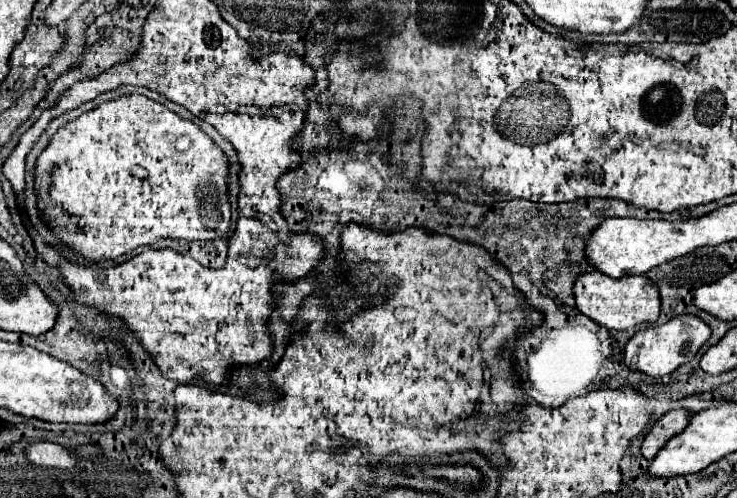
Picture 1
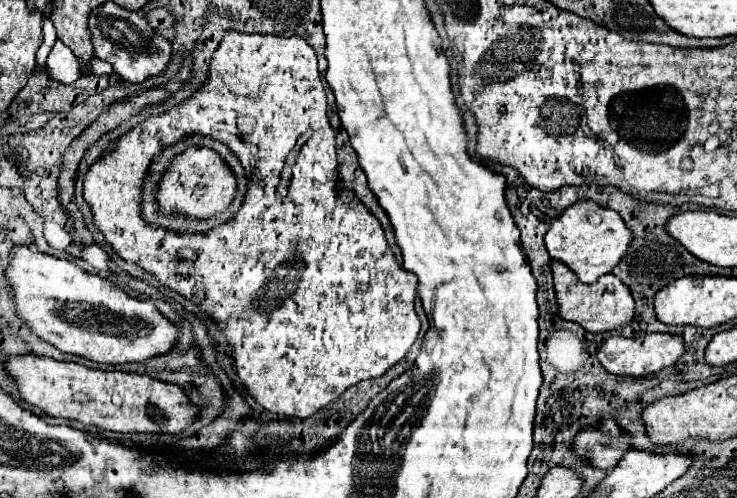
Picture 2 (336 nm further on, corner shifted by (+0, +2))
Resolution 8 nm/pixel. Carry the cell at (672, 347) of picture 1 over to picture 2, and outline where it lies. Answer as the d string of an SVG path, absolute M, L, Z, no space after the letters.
M647 333L635 339L627 339L621 335L607 337L599 349L597 359L599 363L613 375L629 375L629 377L647 377L663 367L673 365L683 355L683 339L679 335L667 335L667 333Z

